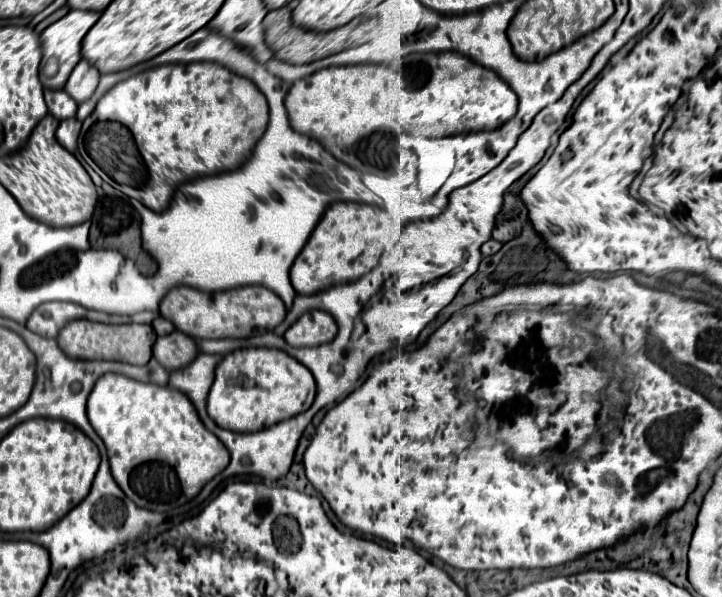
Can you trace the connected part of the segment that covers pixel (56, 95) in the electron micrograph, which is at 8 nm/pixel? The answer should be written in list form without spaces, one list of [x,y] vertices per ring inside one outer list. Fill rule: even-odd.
[[[44,90],[44,98],[46,98],[46,106],[48,106],[48,110],[54,118],[64,120],[64,118],[74,118],[76,116],[78,104],[64,90]]]

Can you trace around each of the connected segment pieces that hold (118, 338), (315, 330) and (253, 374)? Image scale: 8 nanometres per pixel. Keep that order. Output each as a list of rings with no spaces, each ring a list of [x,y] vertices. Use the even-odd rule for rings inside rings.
[[[72,320],[58,334],[58,346],[70,356],[80,360],[104,358],[104,360],[120,360],[136,366],[148,364],[152,358],[152,346],[156,340],[156,332],[146,324],[100,324],[92,320]]]
[[[324,310],[304,312],[284,334],[290,346],[316,346],[330,342],[338,332],[334,318]]]
[[[244,348],[224,356],[216,366],[216,380],[208,396],[208,414],[220,428],[256,432],[308,410],[314,396],[314,376],[296,358],[276,348]]]

